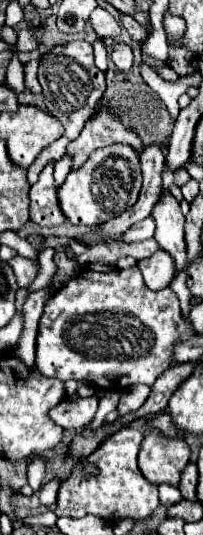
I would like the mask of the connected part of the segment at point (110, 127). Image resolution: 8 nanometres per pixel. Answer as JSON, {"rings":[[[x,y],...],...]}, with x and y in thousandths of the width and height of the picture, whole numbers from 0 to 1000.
{"rings":[[[478,209],[409,239],[409,247],[340,265],[330,273],[330,288],[360,292],[360,314],[399,310],[438,288],[478,277],[507,273],[547,273],[547,269],[635,269],[655,273],[675,284],[695,284],[704,269],[675,258],[675,250],[655,243],[635,243],[626,236],[596,232],[596,224],[537,209]]]}

